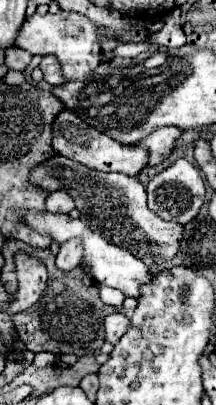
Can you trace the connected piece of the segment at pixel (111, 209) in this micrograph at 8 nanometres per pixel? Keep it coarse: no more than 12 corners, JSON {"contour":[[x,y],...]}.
{"contour":[[54,155],[30,181],[66,191],[88,227],[148,267],[180,251],[184,227],[146,205],[136,177]]}

